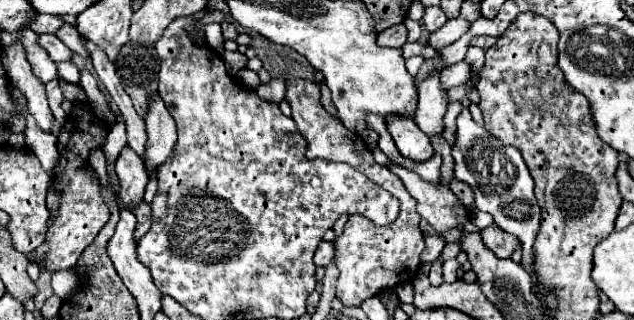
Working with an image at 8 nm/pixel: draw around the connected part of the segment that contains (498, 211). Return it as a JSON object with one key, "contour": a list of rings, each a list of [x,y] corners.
{"contour":[[[462,108],[456,120],[456,142],[452,146],[454,158],[454,178],[468,184],[474,192],[474,204],[478,210],[492,214],[494,224],[504,232],[516,234],[522,242],[522,266],[532,276],[532,288],[536,290],[534,274],[534,254],[532,246],[536,232],[540,228],[540,208],[534,198],[534,180],[528,172],[528,166],[522,160],[522,154],[514,146],[502,144],[498,138],[488,134],[484,126],[478,126],[468,108]]]}

